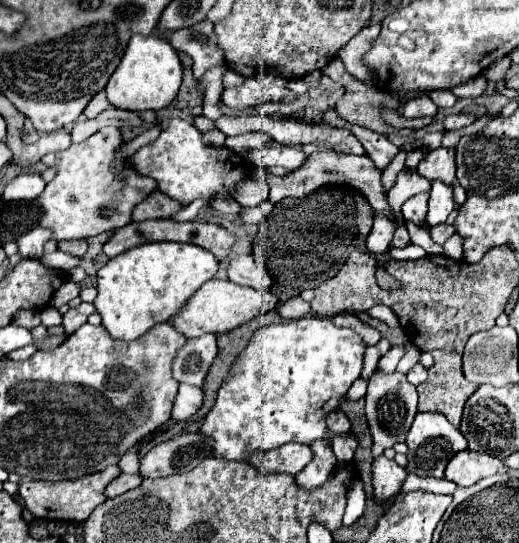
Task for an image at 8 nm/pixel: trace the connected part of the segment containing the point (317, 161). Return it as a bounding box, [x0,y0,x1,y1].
[268,150,394,222]

